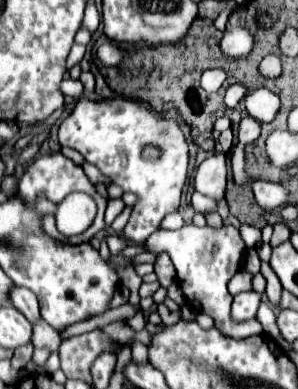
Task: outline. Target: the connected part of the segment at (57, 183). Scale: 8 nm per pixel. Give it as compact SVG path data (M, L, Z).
M62 154L38 156L32 164L28 164L28 166L24 168L24 174L22 174L20 182L18 182L18 194L22 194L22 198L26 200L28 206L34 206L40 196L44 196L44 198L48 198L50 202L58 204L58 202L62 202L62 200L66 198L68 194L72 194L72 192L86 192L86 194L90 194L90 196L96 200L96 204L98 204L98 214L96 214L96 218L94 218L94 224L86 230L86 242L88 242L92 236L96 236L100 230L104 230L104 210L106 210L106 202L108 202L108 200L94 190L92 182L86 178L84 170L82 170L78 164L74 164L72 160L68 160L68 158L62 156Z

